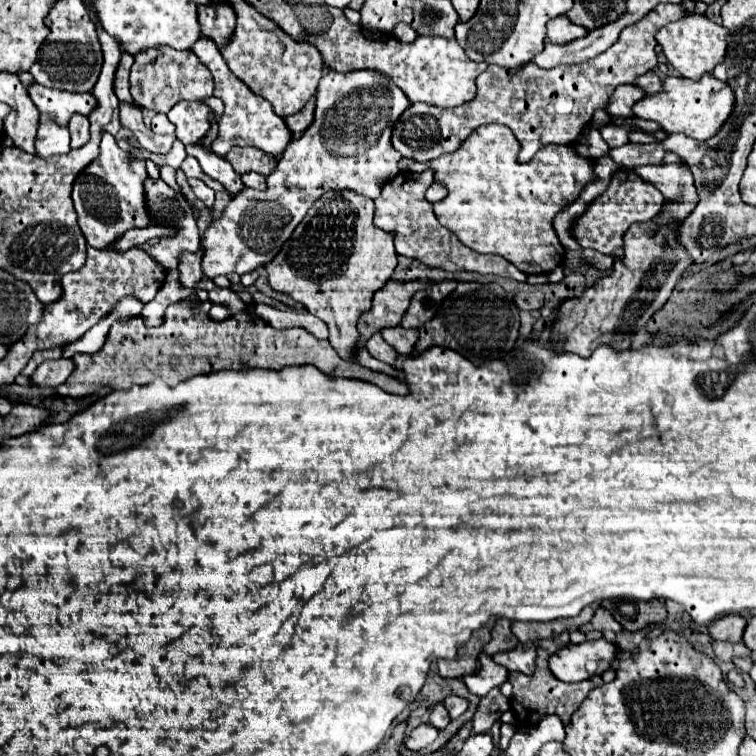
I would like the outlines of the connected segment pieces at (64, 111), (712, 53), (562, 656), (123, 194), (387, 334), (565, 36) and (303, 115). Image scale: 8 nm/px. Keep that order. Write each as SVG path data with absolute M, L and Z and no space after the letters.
M33 83L29 89L29 97L33 99L33 103L37 105L37 109L43 113L51 113L53 117L57 117L57 121L61 125L67 125L71 115L81 113L81 115L89 115L97 101L91 93L69 93L69 91L59 91L59 89L49 89L43 87L39 83Z
M687 15L677 23L663 27L657 33L657 43L663 47L667 61L687 79L699 81L705 73L711 73L719 63L725 61L727 53L727 29L709 21L705 15Z
M605 639L585 641L579 645L569 643L549 657L549 669L559 681L579 683L607 671L615 657L615 645Z
M103 135L99 157L77 177L73 185L73 203L79 215L79 227L87 243L95 249L113 249L115 241L133 227L149 227L151 215L145 203L145 163L125 163L125 151L119 149L113 135Z
M402 326L385 328L381 331L381 335L398 353L407 356L413 353L418 340L417 330L405 329Z
M559 15L547 23L547 39L551 43L571 43L579 37L585 37L587 31L583 27L577 27L575 23L569 23L565 15Z
M315 97L307 101L307 105L297 113L297 115L289 115L287 117L287 127L295 133L301 135L311 123L313 123L313 111L315 111Z

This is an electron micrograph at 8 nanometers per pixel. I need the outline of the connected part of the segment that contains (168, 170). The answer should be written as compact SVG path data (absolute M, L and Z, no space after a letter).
M161 165L161 167L159 167L159 171L161 171L161 179L163 179L171 189L175 189L175 193L183 195L181 187L179 187L179 185L177 185L177 181L175 181L175 169L173 169L173 167L169 167L169 165Z

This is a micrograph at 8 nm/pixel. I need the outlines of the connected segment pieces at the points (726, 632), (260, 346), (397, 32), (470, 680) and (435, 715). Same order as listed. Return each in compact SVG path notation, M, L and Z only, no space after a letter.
M725 615L715 619L709 625L709 633L713 639L721 639L721 641L731 641L737 643L743 637L743 631L747 627L747 619L741 615Z
M197 297L175 303L167 309L165 321L159 327L145 327L145 323L135 317L127 323L115 323L107 335L101 351L93 355L75 355L75 371L69 379L57 387L61 397L89 397L101 387L111 389L131 389L133 385L143 385L161 377L167 385L177 385L189 377L205 375L221 369L285 369L297 365L313 365L327 375L333 365L359 365L353 361L343 361L327 341L315 339L305 329L279 331L259 319L253 311L241 311L221 323L211 321L203 313L195 313Z
M402 22L394 27L393 35L403 43L412 43L417 37L416 31L410 25Z
M485 653L479 655L479 667L475 673L471 675L463 675L463 683L467 685L467 689L477 695L477 697L485 697L493 687L499 687L507 681L507 671L505 667L493 663L493 659Z
M439 703L439 705L435 705L435 709L431 711L431 725L433 727L437 727L437 729L443 729L451 719L449 719L449 713L447 713L447 709L445 709L445 705L443 703Z

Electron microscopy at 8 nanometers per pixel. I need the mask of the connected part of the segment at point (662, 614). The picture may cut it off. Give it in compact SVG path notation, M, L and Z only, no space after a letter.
M607 599L601 607L609 609L611 615L627 631L639 631L651 623L661 623L667 617L665 605L659 599L637 601L637 599Z

